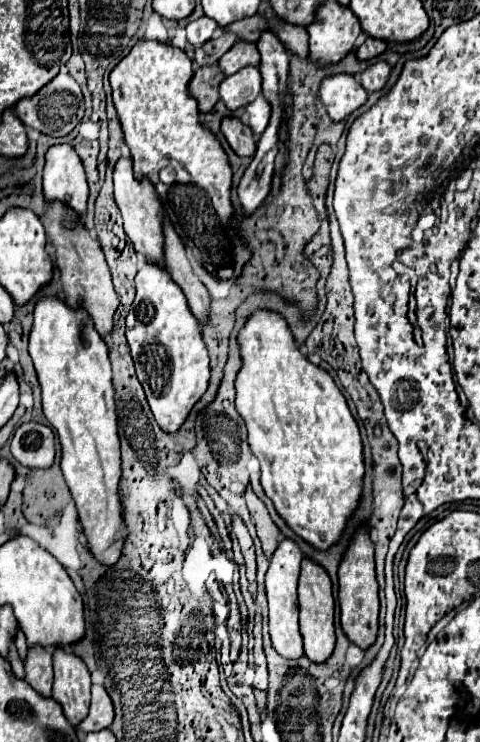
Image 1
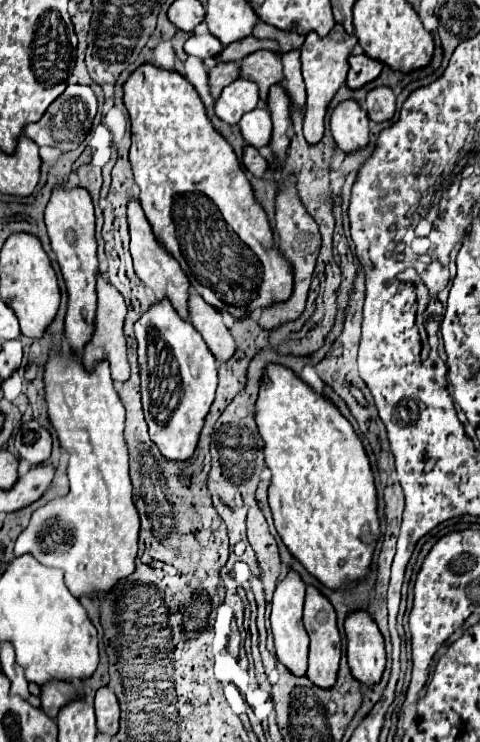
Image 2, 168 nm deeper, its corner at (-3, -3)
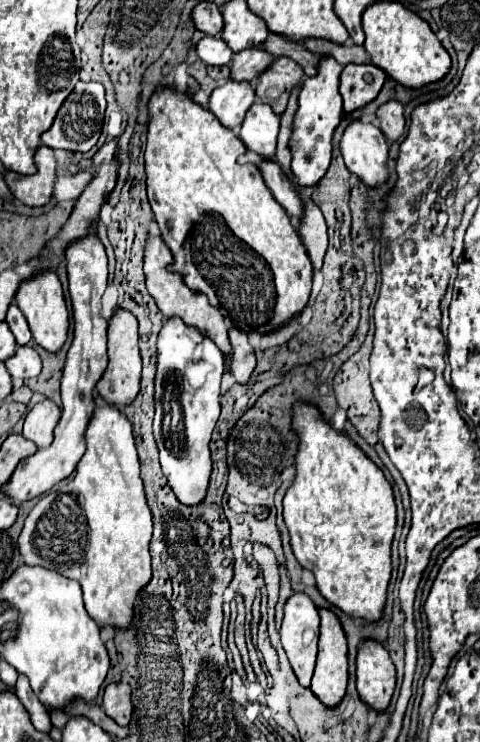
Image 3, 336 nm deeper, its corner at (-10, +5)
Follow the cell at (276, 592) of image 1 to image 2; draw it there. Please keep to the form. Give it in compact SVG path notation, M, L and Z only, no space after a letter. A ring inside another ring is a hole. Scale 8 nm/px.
M288 570L288 574L278 582L272 598L272 634L274 634L274 648L278 660L292 672L292 674L306 674L308 668L308 634L302 626L302 604L304 604L304 580L296 570Z

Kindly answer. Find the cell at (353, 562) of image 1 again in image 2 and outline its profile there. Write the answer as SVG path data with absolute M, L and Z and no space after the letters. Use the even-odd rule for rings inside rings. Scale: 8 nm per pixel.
M368 610L352 612L344 622L348 638L348 664L352 676L364 684L380 680L386 664L384 638Z

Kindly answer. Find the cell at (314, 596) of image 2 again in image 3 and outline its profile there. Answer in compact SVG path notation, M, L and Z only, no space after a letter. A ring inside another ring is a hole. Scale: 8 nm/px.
M319 610L319 616L321 638L311 692L323 706L335 706L343 700L347 690L347 640L333 612Z

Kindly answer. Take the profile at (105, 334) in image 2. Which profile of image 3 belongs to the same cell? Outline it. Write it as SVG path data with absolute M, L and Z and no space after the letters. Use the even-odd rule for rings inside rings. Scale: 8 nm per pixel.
M117 310L109 322L109 342L107 342L107 354L109 354L109 366L103 372L103 378L97 384L99 396L115 406L125 406L127 402L133 402L139 394L139 382L141 382L141 354L137 346L137 320L133 314L125 310Z

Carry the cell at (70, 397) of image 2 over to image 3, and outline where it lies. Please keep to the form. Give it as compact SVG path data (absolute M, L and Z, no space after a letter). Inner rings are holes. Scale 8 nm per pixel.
M115 406L95 408L95 414L85 432L85 442L87 452L77 464L73 480L67 482L67 486L61 486L59 490L45 494L29 512L19 536L19 552L27 566L43 566L63 574L65 578L77 580L83 588L87 614L97 622L99 628L111 626L127 630L135 614L135 600L139 592L147 586L147 582L151 582L151 510L147 506L143 480L139 476L139 458L135 450L131 424ZM69 494L75 502L67 502Z

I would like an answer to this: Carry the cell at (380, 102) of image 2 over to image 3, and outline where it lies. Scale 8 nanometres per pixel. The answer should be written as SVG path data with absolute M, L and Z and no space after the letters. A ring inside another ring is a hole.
M395 100L383 104L377 112L377 124L389 142L397 142L405 132L403 106Z

